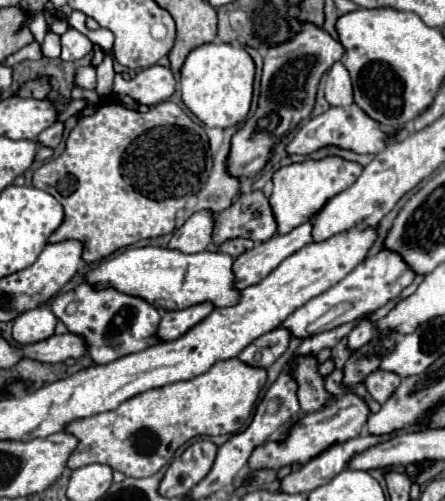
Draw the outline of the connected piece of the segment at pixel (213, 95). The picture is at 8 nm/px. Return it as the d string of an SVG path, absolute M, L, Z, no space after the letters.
M211 41L195 47L187 55L179 77L181 97L189 111L197 115L207 127L235 127L249 113L253 97L253 79L255 63L243 47Z

